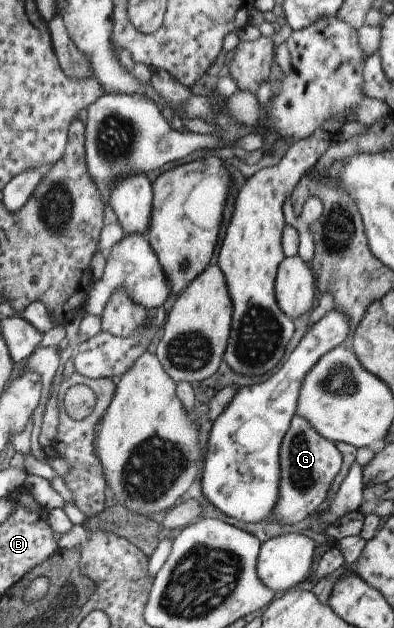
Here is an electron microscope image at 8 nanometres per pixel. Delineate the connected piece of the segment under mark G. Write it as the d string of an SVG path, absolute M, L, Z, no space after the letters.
M293 415L280 443L278 498L268 520L294 524L309 516L319 503L325 499L329 484L337 475L341 464L342 455L336 445L332 441L321 437L303 418Z

